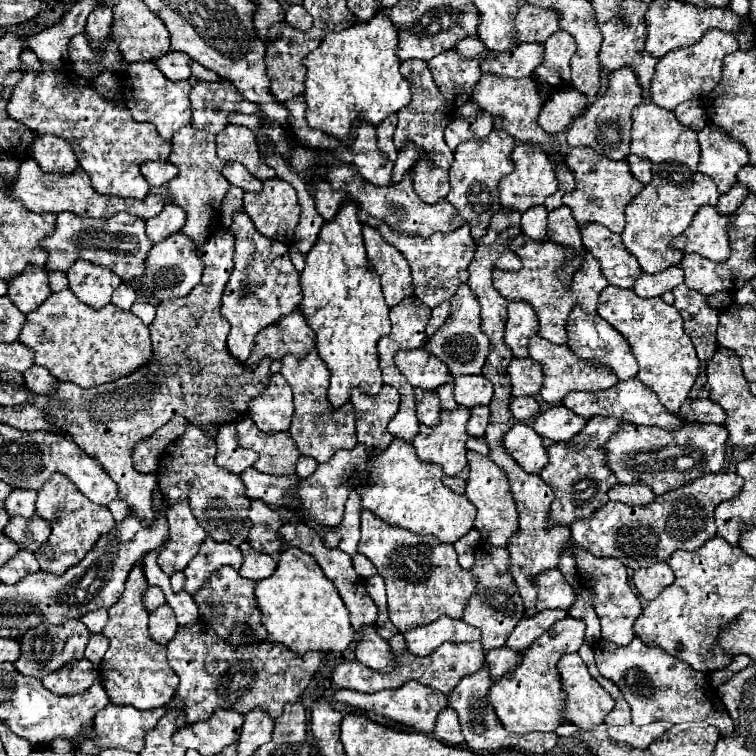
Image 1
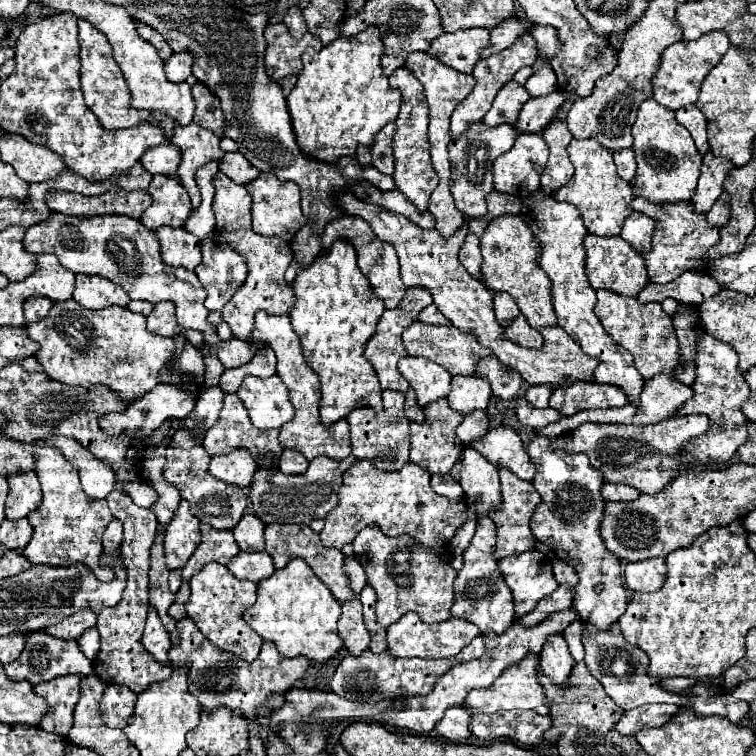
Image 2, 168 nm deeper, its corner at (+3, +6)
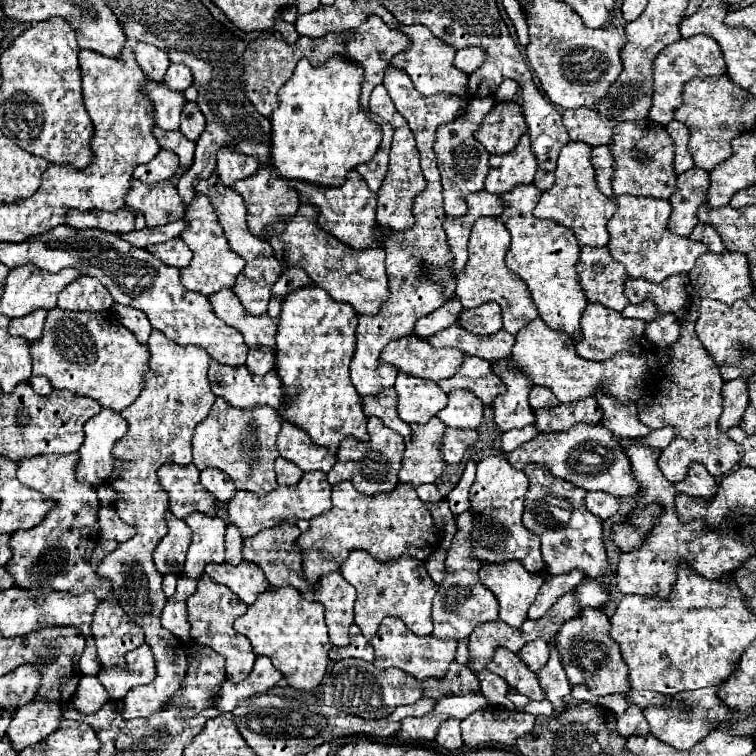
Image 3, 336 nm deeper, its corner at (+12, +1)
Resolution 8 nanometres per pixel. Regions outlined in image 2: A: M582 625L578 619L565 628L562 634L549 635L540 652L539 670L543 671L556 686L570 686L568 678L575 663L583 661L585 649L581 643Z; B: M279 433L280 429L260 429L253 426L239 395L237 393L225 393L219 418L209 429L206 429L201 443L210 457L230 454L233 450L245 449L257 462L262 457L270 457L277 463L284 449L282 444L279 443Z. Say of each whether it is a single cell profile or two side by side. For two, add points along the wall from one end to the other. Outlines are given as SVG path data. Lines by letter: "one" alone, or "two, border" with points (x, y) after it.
A: two, border (562, 634), (568, 651), (575, 662)
B: one

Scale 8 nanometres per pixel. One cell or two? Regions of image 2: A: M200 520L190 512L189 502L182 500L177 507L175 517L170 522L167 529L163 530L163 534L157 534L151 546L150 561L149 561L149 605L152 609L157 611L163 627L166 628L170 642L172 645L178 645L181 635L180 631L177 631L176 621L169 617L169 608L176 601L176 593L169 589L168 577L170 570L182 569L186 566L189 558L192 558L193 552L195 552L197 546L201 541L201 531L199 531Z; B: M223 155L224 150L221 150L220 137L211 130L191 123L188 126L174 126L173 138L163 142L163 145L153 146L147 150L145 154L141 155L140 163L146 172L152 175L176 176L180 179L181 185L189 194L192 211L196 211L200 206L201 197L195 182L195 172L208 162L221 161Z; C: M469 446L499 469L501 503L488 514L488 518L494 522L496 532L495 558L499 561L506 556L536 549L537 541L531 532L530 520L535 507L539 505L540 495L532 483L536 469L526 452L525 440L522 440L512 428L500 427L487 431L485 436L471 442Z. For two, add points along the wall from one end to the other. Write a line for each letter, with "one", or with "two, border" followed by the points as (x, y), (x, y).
A: two, border (163, 534), (164, 562), (170, 569)
B: two, border (170, 140), (180, 151), (181, 156), (174, 173), (175, 175)
C: two, border (499, 470), (506, 468), (519, 478), (531, 482)

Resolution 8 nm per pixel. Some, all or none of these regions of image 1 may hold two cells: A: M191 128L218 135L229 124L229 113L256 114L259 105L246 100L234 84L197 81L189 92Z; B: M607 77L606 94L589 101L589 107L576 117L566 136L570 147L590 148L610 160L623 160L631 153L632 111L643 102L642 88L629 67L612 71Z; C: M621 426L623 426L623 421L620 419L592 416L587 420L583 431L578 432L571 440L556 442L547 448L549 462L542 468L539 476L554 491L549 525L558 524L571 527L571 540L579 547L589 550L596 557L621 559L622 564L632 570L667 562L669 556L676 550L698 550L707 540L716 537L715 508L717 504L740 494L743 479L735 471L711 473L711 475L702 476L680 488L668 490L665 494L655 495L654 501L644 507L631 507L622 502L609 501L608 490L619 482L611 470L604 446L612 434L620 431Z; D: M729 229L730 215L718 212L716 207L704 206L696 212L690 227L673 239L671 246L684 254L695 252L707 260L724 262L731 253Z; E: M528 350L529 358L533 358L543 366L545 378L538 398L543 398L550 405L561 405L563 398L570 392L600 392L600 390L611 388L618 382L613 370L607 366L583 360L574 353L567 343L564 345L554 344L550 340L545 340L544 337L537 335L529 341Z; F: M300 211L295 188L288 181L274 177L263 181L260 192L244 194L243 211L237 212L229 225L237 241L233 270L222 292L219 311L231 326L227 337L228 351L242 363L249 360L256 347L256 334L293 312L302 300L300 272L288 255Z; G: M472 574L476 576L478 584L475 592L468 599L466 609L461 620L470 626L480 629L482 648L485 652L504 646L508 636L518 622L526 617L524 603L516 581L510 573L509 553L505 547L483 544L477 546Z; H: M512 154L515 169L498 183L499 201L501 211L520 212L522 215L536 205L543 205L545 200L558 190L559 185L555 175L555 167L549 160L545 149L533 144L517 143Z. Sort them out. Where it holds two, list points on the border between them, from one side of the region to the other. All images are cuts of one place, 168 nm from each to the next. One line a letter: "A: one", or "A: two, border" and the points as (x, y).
A: one
B: one
C: two, border (609, 501), (606, 501), (589, 516), (578, 516), (570, 523), (571, 526)
D: one
E: one
F: two, border (243, 211), (261, 233), (272, 239), (278, 239), (287, 246)
G: one
H: one

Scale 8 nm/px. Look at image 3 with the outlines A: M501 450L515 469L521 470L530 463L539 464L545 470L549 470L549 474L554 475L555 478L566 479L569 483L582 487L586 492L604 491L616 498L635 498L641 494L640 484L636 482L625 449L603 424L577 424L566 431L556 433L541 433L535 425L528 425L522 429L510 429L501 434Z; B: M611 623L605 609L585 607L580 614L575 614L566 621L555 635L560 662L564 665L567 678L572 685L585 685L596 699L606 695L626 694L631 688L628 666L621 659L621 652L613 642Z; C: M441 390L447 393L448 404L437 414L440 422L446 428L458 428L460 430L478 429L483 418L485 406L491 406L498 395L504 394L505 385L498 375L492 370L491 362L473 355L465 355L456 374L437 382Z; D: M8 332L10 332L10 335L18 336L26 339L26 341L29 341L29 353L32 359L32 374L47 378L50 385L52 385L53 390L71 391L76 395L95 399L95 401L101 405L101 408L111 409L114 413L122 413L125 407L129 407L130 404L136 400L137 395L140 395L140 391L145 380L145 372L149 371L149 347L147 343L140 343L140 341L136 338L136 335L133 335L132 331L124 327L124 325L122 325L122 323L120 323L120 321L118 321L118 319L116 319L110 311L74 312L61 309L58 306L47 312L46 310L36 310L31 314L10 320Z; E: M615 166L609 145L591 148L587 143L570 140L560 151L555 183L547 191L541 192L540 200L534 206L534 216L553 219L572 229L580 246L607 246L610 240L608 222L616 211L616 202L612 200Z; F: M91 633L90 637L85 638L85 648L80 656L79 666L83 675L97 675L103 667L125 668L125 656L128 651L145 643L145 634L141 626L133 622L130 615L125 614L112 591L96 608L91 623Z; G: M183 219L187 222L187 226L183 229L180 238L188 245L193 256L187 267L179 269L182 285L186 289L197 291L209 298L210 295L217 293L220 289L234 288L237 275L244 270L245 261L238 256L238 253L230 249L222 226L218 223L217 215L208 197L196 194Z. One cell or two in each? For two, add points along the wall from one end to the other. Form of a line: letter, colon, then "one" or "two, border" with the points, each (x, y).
A: two, border (541, 433), (523, 443), (505, 453)
B: one
C: two, border (447, 394), (454, 389), (466, 389), (478, 398), (484, 406)
D: two, border (47, 312), (40, 336), (29, 344)
E: two, border (592, 148), (590, 160), (594, 169), (597, 188), (611, 198)
F: two, border (91, 635), (95, 645), (96, 658), (101, 667)
G: one

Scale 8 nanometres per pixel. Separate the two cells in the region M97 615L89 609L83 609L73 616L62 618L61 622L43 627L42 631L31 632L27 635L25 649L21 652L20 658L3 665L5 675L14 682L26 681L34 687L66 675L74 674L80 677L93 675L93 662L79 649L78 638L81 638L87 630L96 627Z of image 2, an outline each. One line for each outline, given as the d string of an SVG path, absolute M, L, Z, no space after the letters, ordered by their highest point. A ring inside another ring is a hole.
M83 609L73 616L62 618L61 622L43 627L42 631L49 634L50 637L66 641L78 641L78 638L81 638L87 630L96 627L97 615L89 609Z
M43 631L28 634L25 649L21 652L20 658L3 665L3 669L5 675L14 682L26 681L34 687L43 682L53 681L53 678L65 677L71 674L88 677L94 673L93 662L81 652L78 641L66 641L50 637L49 634L45 634Z

